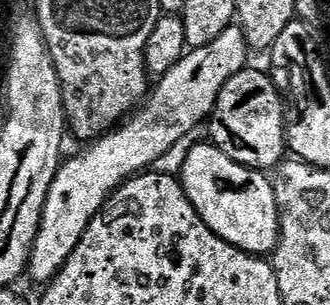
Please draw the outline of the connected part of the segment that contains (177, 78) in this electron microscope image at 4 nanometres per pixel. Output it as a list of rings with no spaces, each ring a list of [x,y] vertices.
[[[237,23],[229,26],[230,29],[222,28],[218,36],[205,46],[190,48],[167,72],[158,76],[155,81],[157,86],[153,85],[144,98],[145,106],[126,125],[118,124],[117,130],[114,128],[90,140],[82,153],[75,154],[70,161],[58,167],[49,190],[43,193],[40,228],[28,259],[28,276],[33,276],[40,283],[54,277],[58,270],[55,264],[57,252],[76,242],[79,231],[104,205],[110,192],[122,181],[152,166],[149,165],[152,161],[163,156],[180,139],[181,133],[187,132],[196,123],[201,104],[205,100],[208,102],[227,79],[246,68],[247,46],[241,27]]]

